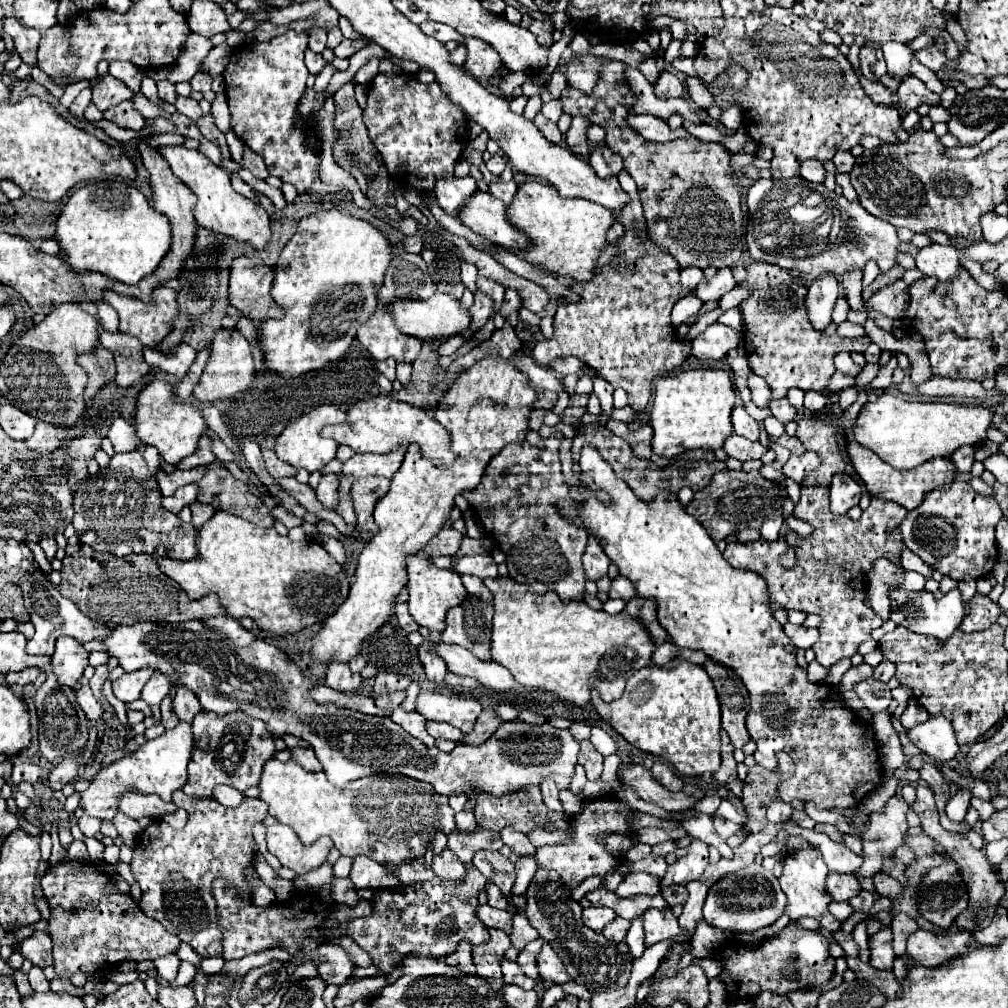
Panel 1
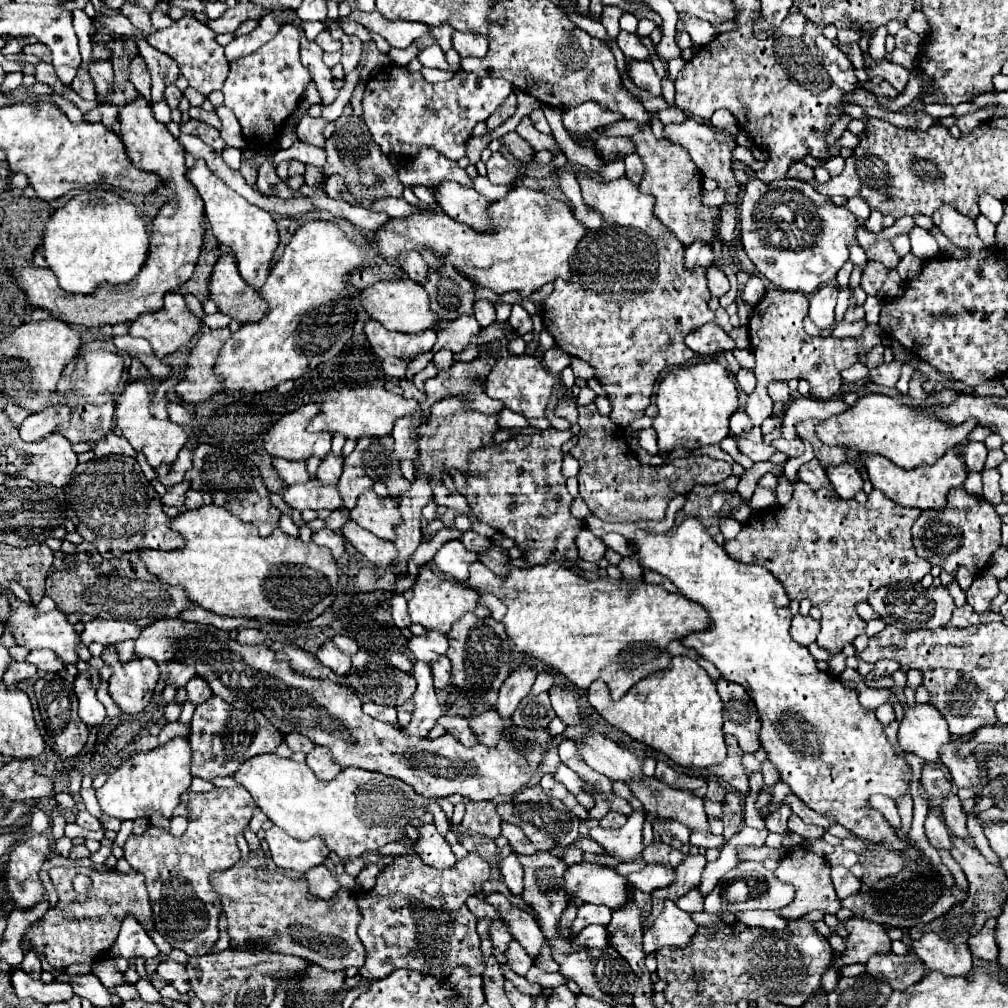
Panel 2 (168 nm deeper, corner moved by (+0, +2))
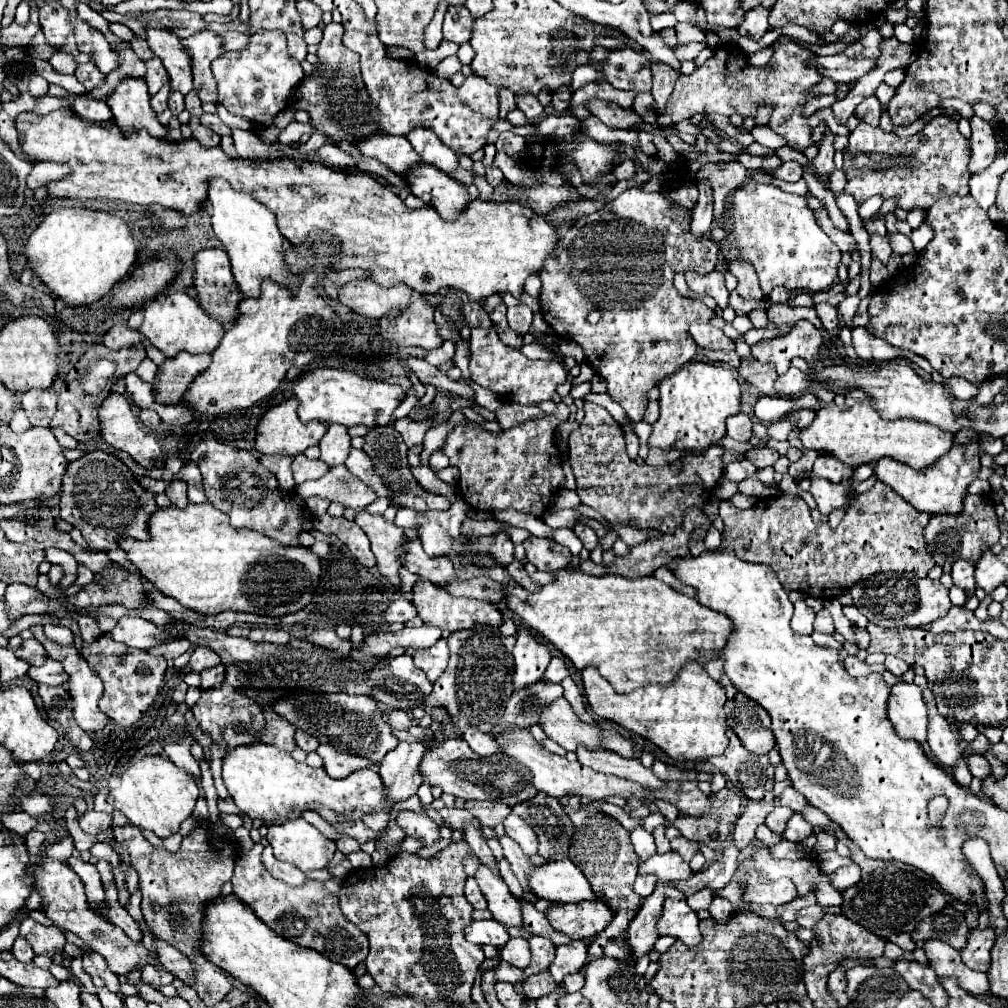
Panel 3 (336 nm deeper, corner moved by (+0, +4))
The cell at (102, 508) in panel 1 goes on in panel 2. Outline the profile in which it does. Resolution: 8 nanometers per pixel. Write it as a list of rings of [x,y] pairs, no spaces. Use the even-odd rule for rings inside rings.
[[[103,456],[77,464],[65,486],[65,510],[83,540],[93,542],[101,556],[117,558],[139,548],[173,550],[185,540],[169,528],[169,516],[163,512],[161,498],[145,480],[137,460],[127,456]]]

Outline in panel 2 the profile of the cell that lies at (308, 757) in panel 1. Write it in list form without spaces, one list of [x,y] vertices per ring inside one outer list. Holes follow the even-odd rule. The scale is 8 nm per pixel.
[[[315,746],[307,754],[307,764],[309,764],[309,768],[313,768],[315,776],[321,780],[333,780],[343,770],[337,762],[333,762],[333,756],[331,756],[329,748],[325,748],[325,746]]]

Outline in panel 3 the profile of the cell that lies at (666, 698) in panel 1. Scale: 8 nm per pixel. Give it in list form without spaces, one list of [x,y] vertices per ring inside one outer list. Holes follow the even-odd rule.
[[[689,660],[673,682],[665,686],[649,684],[629,694],[617,694],[611,684],[591,666],[585,668],[581,676],[587,702],[591,704],[595,714],[651,740],[673,760],[707,760],[725,752],[727,726],[723,706],[727,702],[727,696],[725,690],[703,670],[701,664]]]

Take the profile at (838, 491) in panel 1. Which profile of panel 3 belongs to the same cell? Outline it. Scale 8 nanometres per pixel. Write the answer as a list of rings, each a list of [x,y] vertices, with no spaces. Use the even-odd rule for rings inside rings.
[[[819,456],[813,464],[813,474],[815,476],[821,476],[821,478],[827,478],[831,482],[843,482],[847,478],[853,476],[853,468],[843,464],[839,458],[833,458],[833,456]]]

